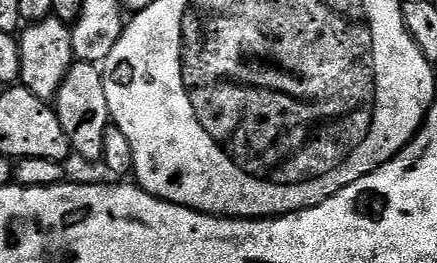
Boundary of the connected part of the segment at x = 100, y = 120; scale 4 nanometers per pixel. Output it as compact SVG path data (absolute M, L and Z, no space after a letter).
M82 62L72 64L65 82L55 96L53 107L61 122L61 130L65 130L69 138L72 153L83 160L102 161L111 124L111 111L109 102L105 102L105 86L100 65Z

